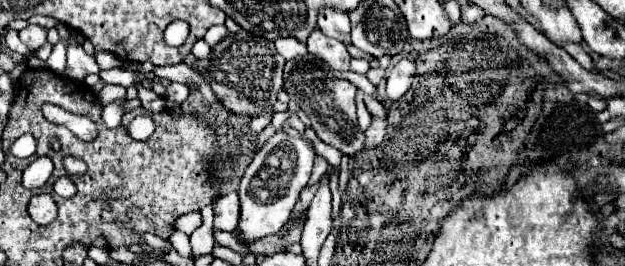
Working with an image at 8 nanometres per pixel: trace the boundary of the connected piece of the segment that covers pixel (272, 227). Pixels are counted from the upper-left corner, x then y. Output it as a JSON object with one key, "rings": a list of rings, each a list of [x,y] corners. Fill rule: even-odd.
{"rings":[[[277,131],[261,147],[251,165],[245,169],[245,175],[239,183],[241,215],[235,233],[243,245],[247,245],[249,241],[263,239],[267,235],[275,235],[289,221],[301,189],[309,183],[311,169],[313,169],[313,151],[305,143],[305,139],[297,133]]]}

